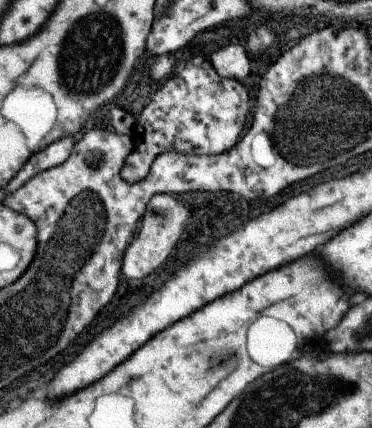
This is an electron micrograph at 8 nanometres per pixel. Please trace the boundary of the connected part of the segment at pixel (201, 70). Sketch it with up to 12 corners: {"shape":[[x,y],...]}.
{"shape":[[195,54],[149,98],[120,171],[235,146],[249,94]]}

